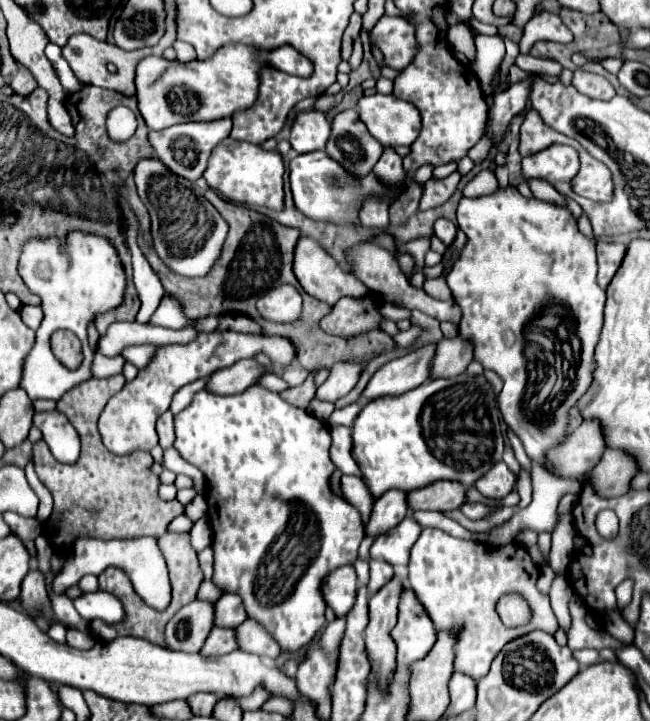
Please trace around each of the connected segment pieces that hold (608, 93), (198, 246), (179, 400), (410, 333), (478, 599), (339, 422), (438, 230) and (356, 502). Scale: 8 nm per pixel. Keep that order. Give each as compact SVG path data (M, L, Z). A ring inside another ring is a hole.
M584 70L574 72L572 86L578 92L586 94L588 98L596 98L596 100L610 100L616 94L606 78L598 76L598 74L592 74L592 72L584 72Z
M158 158L140 160L134 170L134 178L138 194L152 218L152 240L160 260L176 274L206 276L220 258L228 236L228 224L220 212L204 196L196 194L190 180L168 172Z
M198 379L190 384L182 386L182 388L174 394L174 402L172 402L172 406L170 406L170 412L172 412L172 414L182 412L182 410L192 402L192 396L194 396L198 390L202 390L206 383L206 379Z
M412 326L406 332L398 332L396 336L392 336L392 340L396 342L396 348L406 348L416 340L416 334L420 334L420 330L416 330L416 326Z
M424 528L420 538L416 540L416 544L412 546L412 556L410 556L410 588L414 590L416 598L422 602L426 614L430 616L432 624L436 630L450 630L450 628L460 628L460 638L456 642L456 670L472 674L472 678L482 678L484 674L488 674L492 658L502 650L504 644L510 642L510 638L518 638L535 630L544 630L548 634L554 634L558 630L558 620L551 608L550 598L542 596L536 590L536 580L540 576L538 566L532 562L530 554L524 554L524 570L520 570L520 574L512 574L512 566L508 566L508 558L512 558L512 544L510 546L502 546L502 548L494 548L482 542L470 542L470 540L460 540L460 538L452 538L442 530L436 528ZM502 594L520 594L522 598L526 598L530 610L532 610L531 620L524 624L522 628L506 628L496 612L496 604L502 598Z
M354 402L354 404L350 404L350 406L342 408L342 410L334 410L332 416L328 418L328 424L330 424L330 426L334 424L334 426L346 426L346 428L352 428L352 424L354 424L356 416L360 414L360 410L362 410L362 406L360 406L358 402Z
M440 218L440 220L436 222L436 226L434 226L434 234L436 234L446 246L450 246L450 244L454 242L454 238L456 238L456 226L454 226L450 220Z
M342 476L342 492L344 492L344 498L360 512L362 524L366 526L374 506L374 496L370 496L368 486L356 476Z

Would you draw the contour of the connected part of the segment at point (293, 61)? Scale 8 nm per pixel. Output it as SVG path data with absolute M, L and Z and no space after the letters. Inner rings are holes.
M226 44L216 50L212 58L194 60L190 68L174 66L170 60L160 56L146 56L138 62L134 78L138 110L150 130L162 130L190 120L232 118L234 112L246 110L256 102L262 64L296 76L312 74L312 62L292 46L256 50L256 46L250 44Z

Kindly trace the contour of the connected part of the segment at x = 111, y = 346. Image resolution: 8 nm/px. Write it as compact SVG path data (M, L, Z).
M114 322L106 336L98 342L98 352L104 352L106 356L116 356L124 348L134 344L188 344L196 338L196 330L188 326L188 330L168 330L168 328L156 328L148 324L138 322Z

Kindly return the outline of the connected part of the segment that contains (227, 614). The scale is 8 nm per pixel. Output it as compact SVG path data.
M226 592L216 602L216 626L240 626L246 618L248 614L238 594Z

